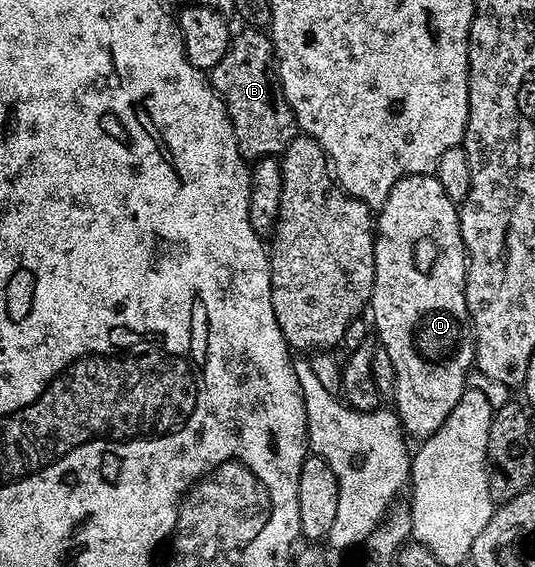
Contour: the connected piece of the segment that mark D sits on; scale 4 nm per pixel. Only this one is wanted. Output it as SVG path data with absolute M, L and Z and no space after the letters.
M434 174L401 177L401 181L397 181L397 185L393 185L393 189L389 189L389 197L385 197L385 205L378 208L377 211L375 284L371 290L369 319L373 324L373 331L377 336L378 342L387 350L390 359L393 361L393 369L397 369L397 389L393 396L393 402L396 403L394 406L397 408L399 422L402 423L404 432L406 432L408 436L416 435L416 440L419 441L427 439L437 429L441 429L445 417L449 417L449 413L453 413L453 405L457 405L457 401L461 401L464 391L466 391L469 386L467 374L473 371L475 337L471 326L471 318L469 317L469 309L465 301L466 280L467 250L463 247L463 238L461 237L461 229L459 228L459 207L445 193L445 189L441 189L441 181L437 181Z

